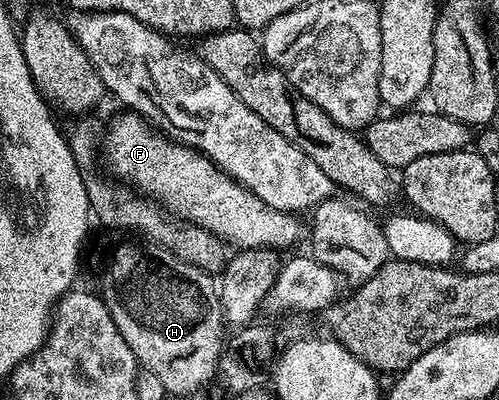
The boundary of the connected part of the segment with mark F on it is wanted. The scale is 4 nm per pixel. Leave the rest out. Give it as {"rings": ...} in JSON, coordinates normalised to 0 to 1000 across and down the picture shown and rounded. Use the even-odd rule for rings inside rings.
{"rings":[[[242,278],[212,315],[202,388],[228,445],[238,443],[283,478],[285,490],[313,500],[357,550],[441,593],[461,618],[477,625],[553,618],[569,628],[593,608],[603,583],[589,535],[527,508],[519,488],[445,428],[417,390],[333,343],[271,280]]]}

